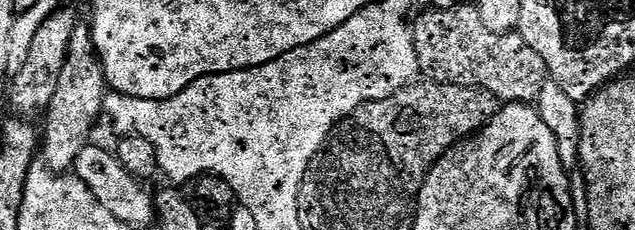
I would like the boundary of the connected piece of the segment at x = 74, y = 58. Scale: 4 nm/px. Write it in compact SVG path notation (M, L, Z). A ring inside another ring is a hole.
M78 23L72 30L66 60L56 82L55 94L43 116L45 126L41 128L40 161L48 173L58 176L68 173L76 165L92 139L91 132L104 111L107 93L105 72L94 48L92 29L83 24Z

